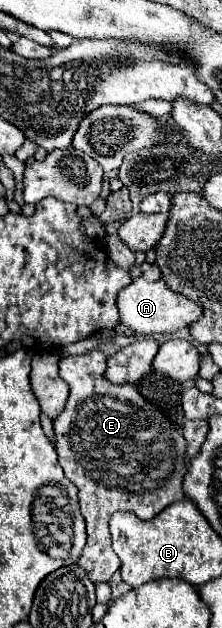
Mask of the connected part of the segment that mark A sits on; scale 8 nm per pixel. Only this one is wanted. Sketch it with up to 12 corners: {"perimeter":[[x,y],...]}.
{"perimeter":[[134,279],[116,297],[138,335],[186,329],[202,307],[162,279]]}

